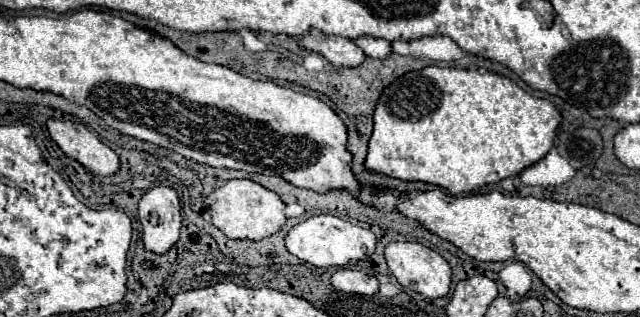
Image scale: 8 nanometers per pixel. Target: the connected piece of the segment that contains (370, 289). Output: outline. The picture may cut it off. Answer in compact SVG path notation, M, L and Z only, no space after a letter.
M338 269L332 275L332 285L338 291L350 293L350 295L374 295L378 293L380 281L374 275L366 275L362 271L352 271L352 269Z

